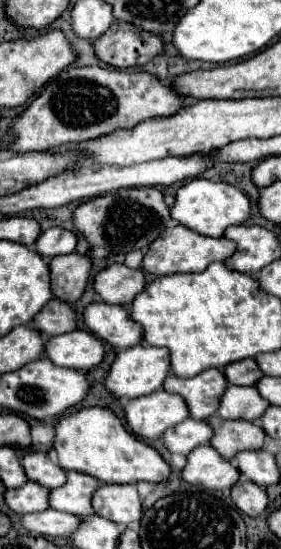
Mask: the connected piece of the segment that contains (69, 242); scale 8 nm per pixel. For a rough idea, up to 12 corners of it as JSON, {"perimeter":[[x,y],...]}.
{"perimeter":[[47,229],[35,249],[47,259],[73,253],[79,241],[77,233]]}

